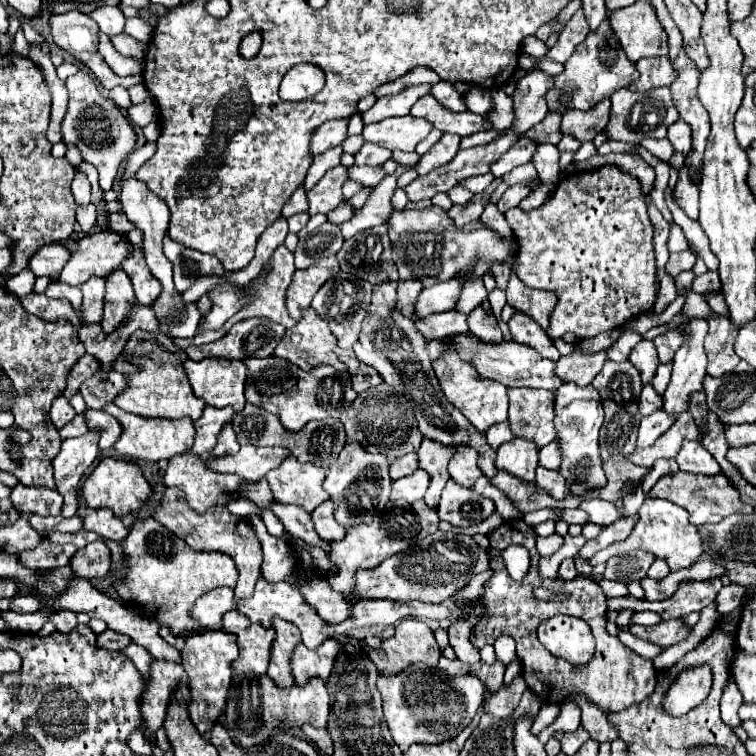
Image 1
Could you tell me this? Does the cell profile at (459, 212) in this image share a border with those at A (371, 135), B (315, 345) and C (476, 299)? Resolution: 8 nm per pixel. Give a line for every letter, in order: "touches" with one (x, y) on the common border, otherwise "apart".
A: apart
B: apart
C: apart

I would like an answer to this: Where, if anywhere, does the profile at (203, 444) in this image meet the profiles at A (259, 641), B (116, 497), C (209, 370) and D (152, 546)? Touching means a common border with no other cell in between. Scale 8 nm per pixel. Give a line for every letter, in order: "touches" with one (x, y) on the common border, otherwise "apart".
A: apart
B: apart
C: touches (222, 407)
D: apart

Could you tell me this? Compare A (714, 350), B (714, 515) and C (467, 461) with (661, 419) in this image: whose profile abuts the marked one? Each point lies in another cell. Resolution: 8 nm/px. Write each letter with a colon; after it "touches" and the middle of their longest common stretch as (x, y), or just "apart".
A: apart
B: apart
C: apart

